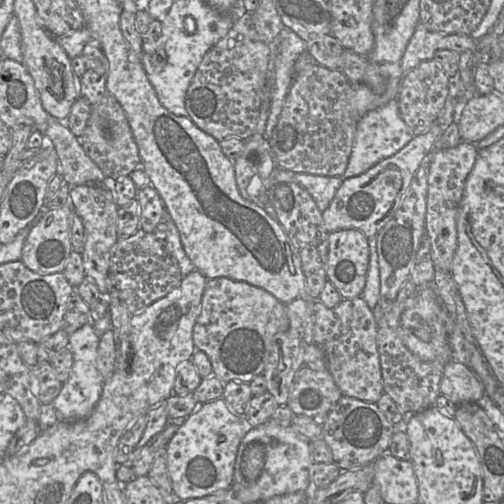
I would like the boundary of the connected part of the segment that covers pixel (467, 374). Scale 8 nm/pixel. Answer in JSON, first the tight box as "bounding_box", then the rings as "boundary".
{"bounding_box":[440,360,485,404],"boundary":[[[450,360],[444,365],[440,393],[456,404],[477,403],[485,394],[484,385],[465,364]]]}

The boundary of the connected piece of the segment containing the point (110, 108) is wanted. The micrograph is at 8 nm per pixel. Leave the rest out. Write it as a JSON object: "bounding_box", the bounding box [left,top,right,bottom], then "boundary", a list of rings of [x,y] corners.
{"bounding_box":[79,93,142,181],"boundary":[[[106,93],[102,99],[96,104],[92,105],[91,113],[87,125],[79,139],[85,153],[91,160],[97,164],[101,171],[105,174],[106,180],[114,181],[121,176],[129,176],[137,167],[142,167],[139,151],[132,130],[130,128],[126,114],[116,98]]]}

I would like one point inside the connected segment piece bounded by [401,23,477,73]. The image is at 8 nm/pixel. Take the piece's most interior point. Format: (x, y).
(423, 44)

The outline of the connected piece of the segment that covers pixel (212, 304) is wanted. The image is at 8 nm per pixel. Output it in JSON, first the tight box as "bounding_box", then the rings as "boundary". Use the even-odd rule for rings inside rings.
{"bounding_box":[193,277,288,383],"boundary":[[[217,277],[206,281],[200,313],[193,327],[193,341],[196,349],[203,351],[211,361],[213,375],[223,383],[231,380],[250,383],[255,376],[262,374],[274,336],[287,331],[288,328],[285,304],[271,293],[244,281]]]}

